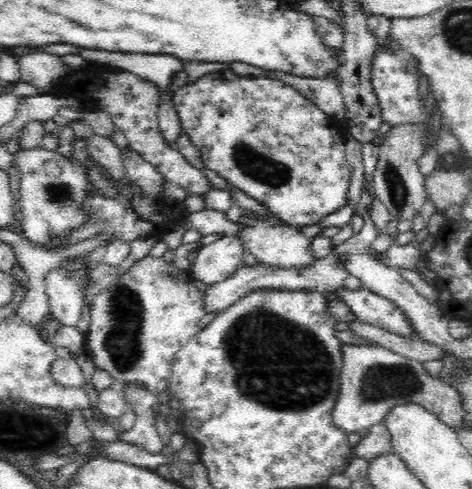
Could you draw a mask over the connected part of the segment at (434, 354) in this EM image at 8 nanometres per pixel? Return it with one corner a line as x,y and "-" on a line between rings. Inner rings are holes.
357,318
349,323
349,329
366,341
372,341
372,343
401,354
402,357
421,363
426,360
441,360
443,357
442,348
436,345
418,339
404,338
400,334
360,322

